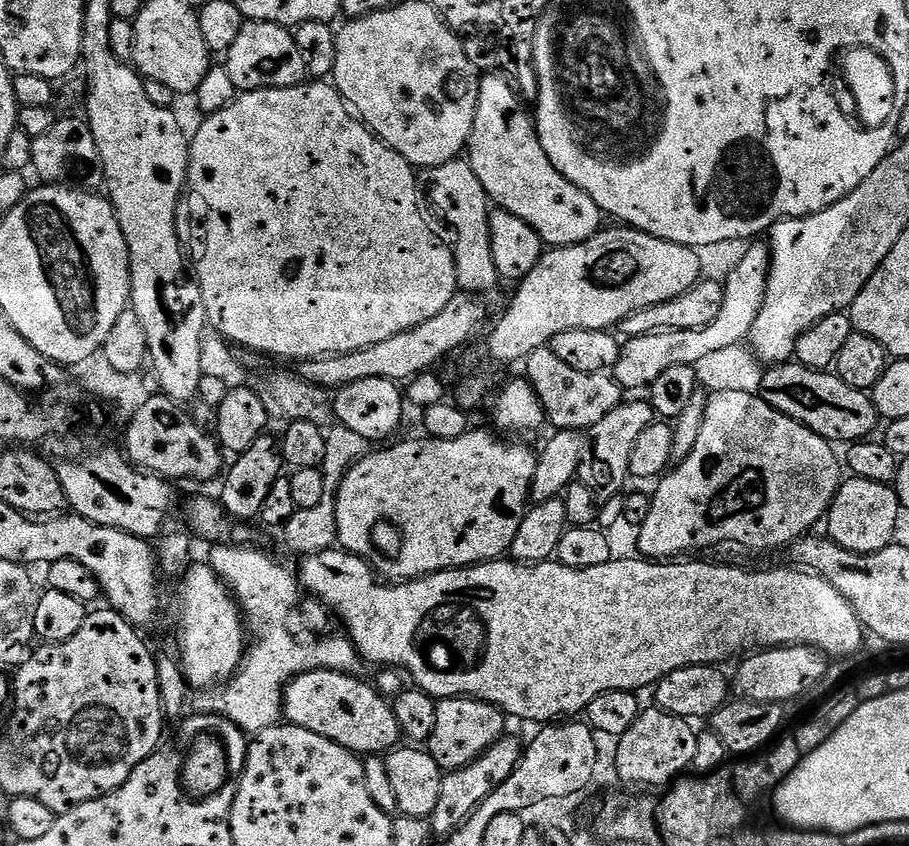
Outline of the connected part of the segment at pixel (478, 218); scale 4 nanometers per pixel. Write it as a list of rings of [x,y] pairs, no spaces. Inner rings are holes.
[[[457,158],[442,166],[427,169],[422,176],[426,196],[444,215],[444,220],[456,231],[454,255],[456,258],[456,283],[469,294],[492,292],[501,283],[498,266],[494,266],[494,250],[490,246],[490,201],[478,174],[469,166],[467,159]]]

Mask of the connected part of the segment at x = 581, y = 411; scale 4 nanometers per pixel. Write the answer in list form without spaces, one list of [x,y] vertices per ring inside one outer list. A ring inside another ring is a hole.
[[[552,347],[534,350],[523,361],[523,375],[531,384],[540,405],[544,410],[544,417],[549,425],[556,430],[578,430],[584,432],[593,428],[610,410],[614,410],[625,399],[625,389],[616,381],[615,375],[607,372],[586,374],[582,370],[573,370],[566,362],[554,354]]]

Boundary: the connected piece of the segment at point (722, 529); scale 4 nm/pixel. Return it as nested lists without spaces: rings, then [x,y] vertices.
[[[711,393],[706,406],[706,418],[702,422],[702,434],[698,434],[698,442],[694,442],[694,450],[684,460],[679,461],[655,485],[656,492],[651,493],[650,512],[646,520],[638,527],[640,534],[641,557],[653,562],[668,562],[673,558],[684,558],[687,552],[700,552],[703,548],[716,548],[719,544],[741,544],[744,548],[753,548],[756,552],[768,552],[771,548],[787,549],[797,540],[809,535],[816,523],[823,521],[828,514],[828,507],[832,505],[832,499],[840,489],[842,475],[842,460],[836,457],[836,452],[829,441],[824,440],[814,430],[810,430],[799,420],[791,420],[786,414],[771,408],[758,394],[750,393]]]

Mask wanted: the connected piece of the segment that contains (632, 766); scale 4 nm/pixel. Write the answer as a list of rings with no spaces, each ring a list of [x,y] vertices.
[[[657,706],[645,707],[641,711],[638,722],[634,722],[634,726],[630,726],[630,730],[626,730],[626,734],[622,734],[616,741],[616,772],[620,775],[620,780],[624,784],[645,784],[648,788],[660,788],[663,789],[665,786],[671,785],[673,781],[677,779],[681,774],[687,773],[692,768],[694,762],[694,754],[698,751],[698,742],[696,737],[698,735],[697,729],[692,729],[693,726],[687,719],[675,716],[672,713],[664,712],[663,709]]]

